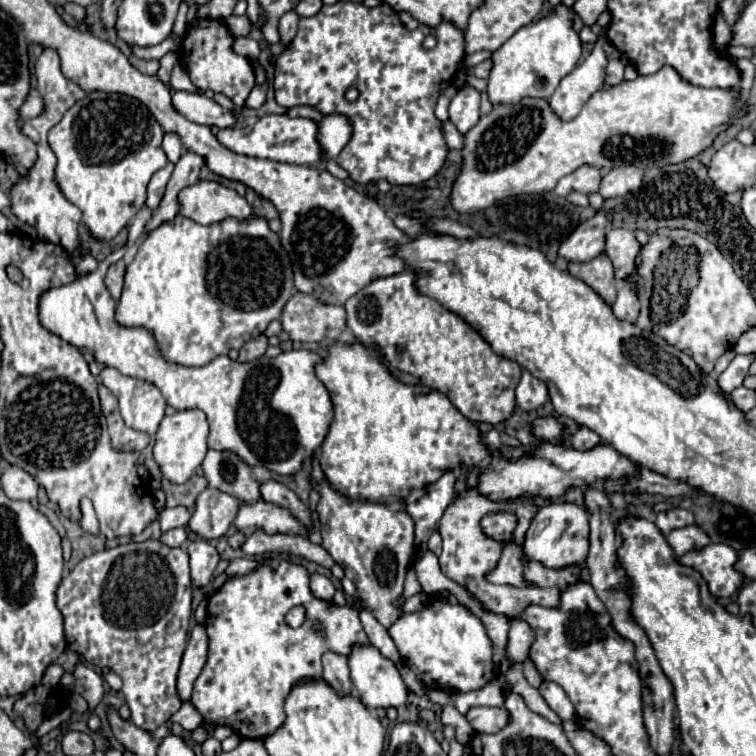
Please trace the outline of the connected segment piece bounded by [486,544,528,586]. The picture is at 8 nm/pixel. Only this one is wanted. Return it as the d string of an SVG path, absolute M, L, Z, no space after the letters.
M508 544L496 564L496 568L492 572L486 574L486 580L492 582L492 584L508 584L508 586L528 586L528 582L524 580L522 576L522 560L518 558L520 556L520 546L518 544Z

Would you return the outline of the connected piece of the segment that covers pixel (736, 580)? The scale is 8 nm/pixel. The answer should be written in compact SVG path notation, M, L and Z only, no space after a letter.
M708 544L700 550L692 550L680 558L680 564L696 568L708 582L710 592L716 598L728 598L742 586L742 574L734 564L738 552L728 544Z

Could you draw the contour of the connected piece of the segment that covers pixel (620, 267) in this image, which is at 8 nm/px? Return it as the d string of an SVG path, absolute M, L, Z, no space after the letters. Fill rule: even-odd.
M610 228L606 232L604 254L610 258L618 280L624 280L628 274L632 274L632 268L636 266L638 252L640 252L640 244L630 230Z

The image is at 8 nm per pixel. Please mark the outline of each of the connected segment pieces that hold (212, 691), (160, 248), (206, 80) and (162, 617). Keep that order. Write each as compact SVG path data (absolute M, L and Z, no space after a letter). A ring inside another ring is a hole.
M270 558L262 562L258 570L246 576L232 576L218 592L208 598L206 630L210 638L208 662L194 684L192 706L200 712L204 724L230 726L242 738L264 740L284 722L284 700L292 690L292 684L308 678L320 678L320 658L326 650L348 654L352 644L368 644L362 630L358 610L352 606L336 606L332 602L318 600L310 592L308 572L304 566L290 564L282 558ZM294 606L306 606L306 622L300 628L290 628L284 616Z
M176 214L172 220L160 224L158 228L150 230L144 240L140 242L138 246L138 252L134 256L134 260L126 266L126 274L124 274L124 288L122 288L122 296L118 300L118 306L116 306L116 322L120 326L140 326L140 328L146 328L148 332L152 332L154 340L156 340L156 346L158 346L158 352L164 356L166 362L172 362L172 364L180 364L180 366L204 366L208 364L210 360L214 360L216 356L220 354L228 354L232 348L240 350L244 342L260 336L266 326L272 322L272 320L278 320L280 314L282 314L282 308L284 304L290 300L292 296L292 288L294 288L294 278L292 278L292 266L290 266L290 256L288 252L284 250L282 242L280 242L280 236L276 232L270 230L268 226L268 220L262 218L262 216L252 216L248 220L236 220L232 216L216 222L216 224L208 224L208 226L202 226L182 214ZM242 270L250 270L250 282L248 282L248 288L242 292Z
M202 18L200 22L196 22L194 26L188 28L188 32L184 36L184 46L180 48L180 60L182 60L184 70L190 76L192 84L198 90L210 88L214 92L222 92L234 102L236 110L242 110L250 90L256 84L256 76L254 76L254 68L252 68L250 60L240 54L234 54L232 42L234 42L234 36L230 34L230 30L226 28L224 22L212 20L212 18Z
M146 540L140 544L124 544L110 550L94 552L70 570L68 578L58 588L58 608L64 616L64 636L68 648L86 658L90 664L110 668L116 672L124 686L122 694L130 708L130 720L152 732L182 706L176 694L176 674L186 648L190 618L176 618L176 602L190 604L192 580L188 568L188 552L184 548L170 548L158 540Z

